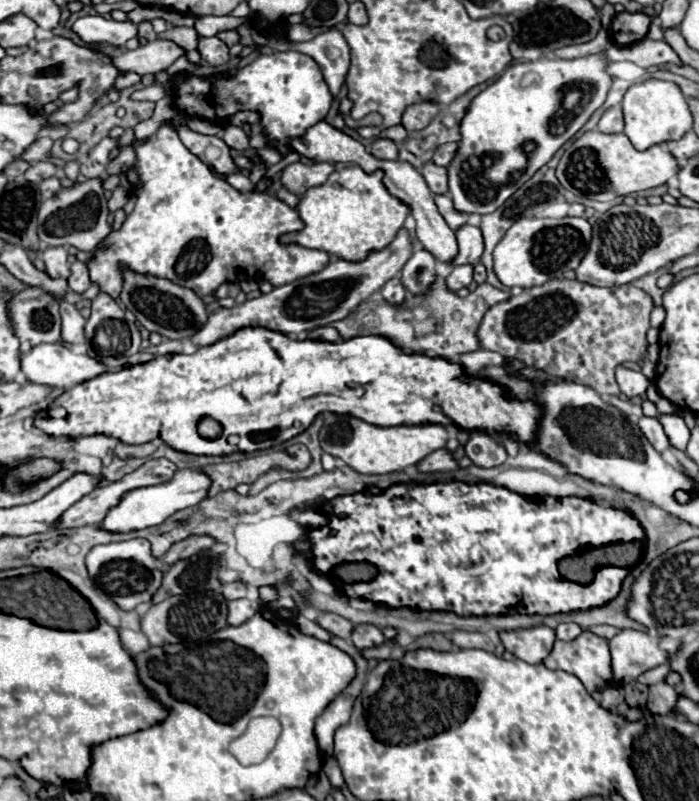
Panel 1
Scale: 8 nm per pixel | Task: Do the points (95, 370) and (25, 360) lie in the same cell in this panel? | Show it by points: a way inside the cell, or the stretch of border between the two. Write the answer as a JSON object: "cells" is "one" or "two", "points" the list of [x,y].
{"cells":"one","points":[[56,372]]}

